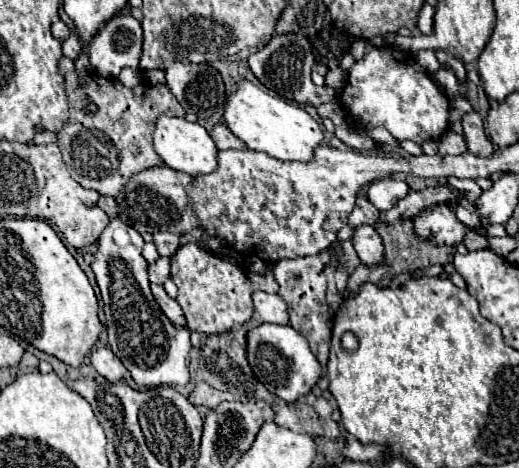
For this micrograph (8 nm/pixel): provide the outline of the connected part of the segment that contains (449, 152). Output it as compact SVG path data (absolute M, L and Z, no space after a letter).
M448 130L440 138L440 152L438 152L440 156L460 156L460 154L466 154L466 152L468 152L468 146L464 142L464 136Z

